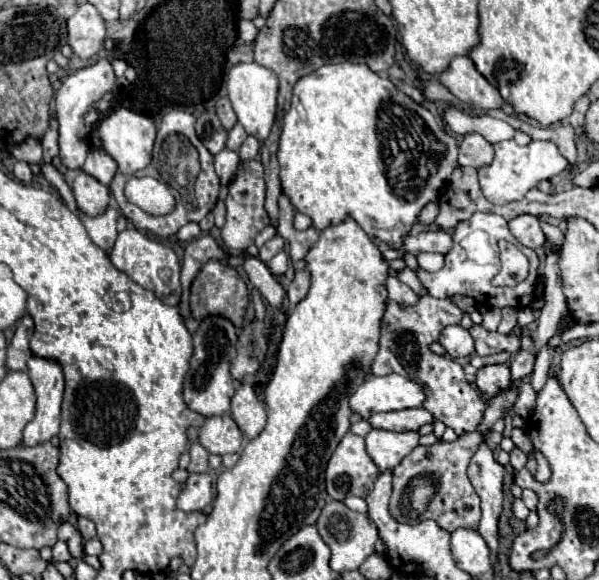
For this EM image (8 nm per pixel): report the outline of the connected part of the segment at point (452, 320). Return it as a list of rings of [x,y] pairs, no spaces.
[[[423,295],[419,297],[417,305],[411,307],[401,307],[395,301],[387,301],[381,319],[379,351],[371,365],[373,375],[405,373],[411,381],[417,381],[417,385],[421,385],[421,391],[425,393],[425,405],[421,407],[427,409],[435,419],[441,419],[447,427],[455,429],[455,433],[459,435],[477,429],[485,411],[485,401],[469,385],[463,375],[463,367],[455,359],[435,355],[429,347],[439,339],[439,333],[447,325],[457,325],[461,317],[463,311],[451,299],[435,299]]]

